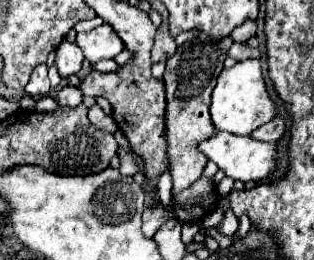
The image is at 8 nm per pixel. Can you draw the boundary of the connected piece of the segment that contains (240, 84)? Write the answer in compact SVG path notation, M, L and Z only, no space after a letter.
M247 59L235 63L231 69L223 69L211 95L211 119L217 131L233 135L251 135L257 127L271 121L277 115L277 107L267 93L265 79L261 77L259 59Z

